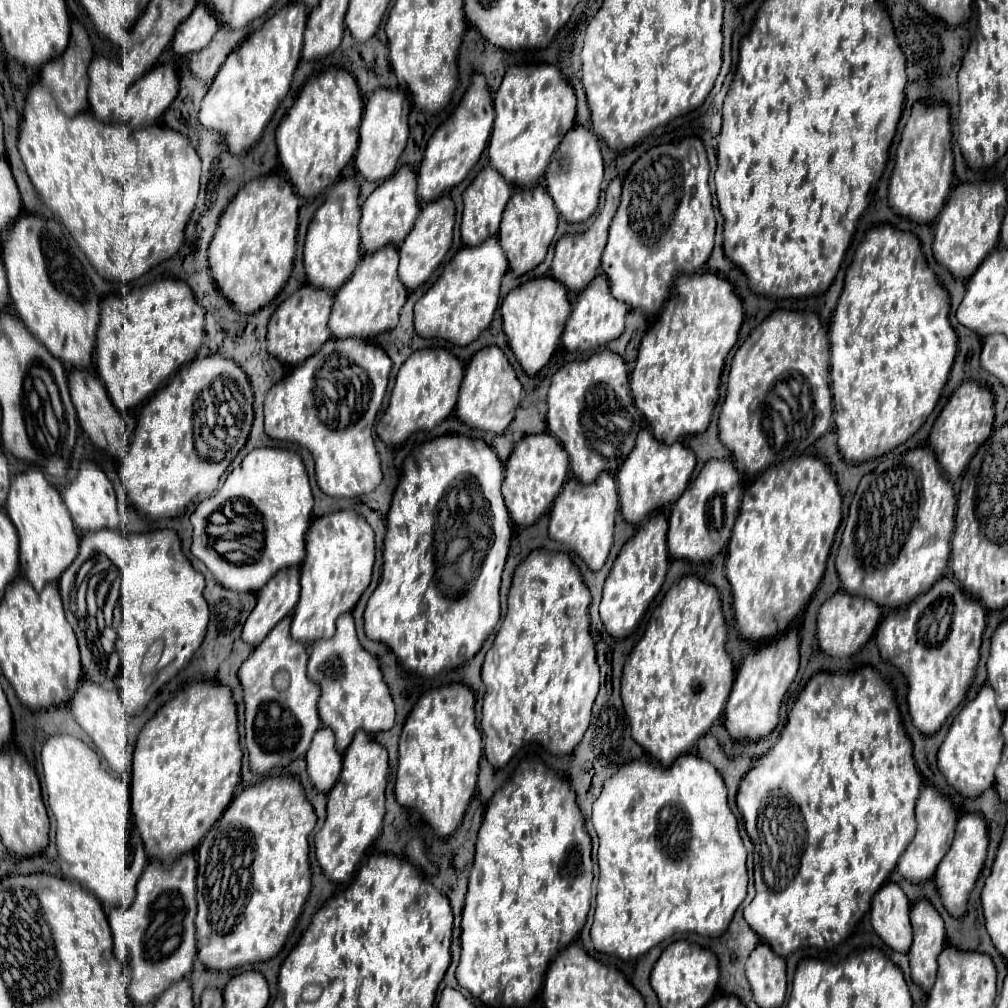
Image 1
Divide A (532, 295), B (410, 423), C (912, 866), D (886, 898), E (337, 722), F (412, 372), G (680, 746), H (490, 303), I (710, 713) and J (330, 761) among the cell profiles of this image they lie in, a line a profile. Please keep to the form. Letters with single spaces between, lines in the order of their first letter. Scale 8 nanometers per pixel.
A
B F
C
D
E
G I
H
J

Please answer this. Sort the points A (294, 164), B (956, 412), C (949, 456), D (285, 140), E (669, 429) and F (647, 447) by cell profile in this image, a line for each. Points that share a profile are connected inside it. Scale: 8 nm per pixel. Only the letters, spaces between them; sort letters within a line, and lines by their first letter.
A D
B C
E
F

